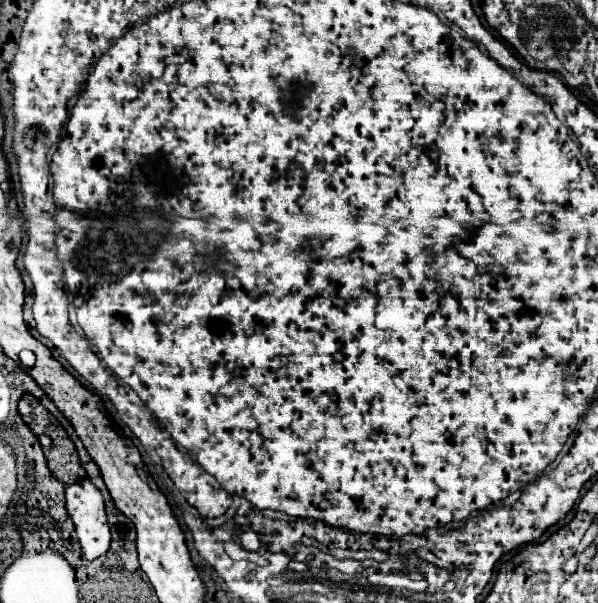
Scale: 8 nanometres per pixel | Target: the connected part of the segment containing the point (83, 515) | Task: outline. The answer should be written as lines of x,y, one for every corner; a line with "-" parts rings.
88,479
66,487
66,507
76,527
82,553
88,561
102,557
110,549
110,527
106,519
104,499
96,485

